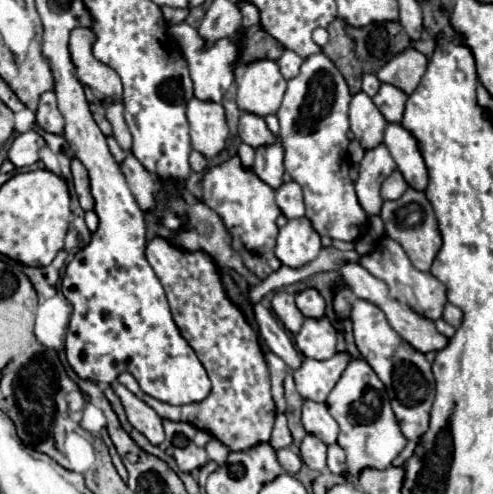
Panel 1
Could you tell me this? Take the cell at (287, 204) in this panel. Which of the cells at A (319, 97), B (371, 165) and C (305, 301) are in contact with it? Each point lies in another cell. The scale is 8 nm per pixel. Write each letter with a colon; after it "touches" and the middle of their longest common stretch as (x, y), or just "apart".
A: touches (302, 193)
B: apart
C: apart

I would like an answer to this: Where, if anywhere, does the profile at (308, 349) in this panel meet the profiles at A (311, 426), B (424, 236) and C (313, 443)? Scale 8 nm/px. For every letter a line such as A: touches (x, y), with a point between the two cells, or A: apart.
A: apart
B: apart
C: apart

